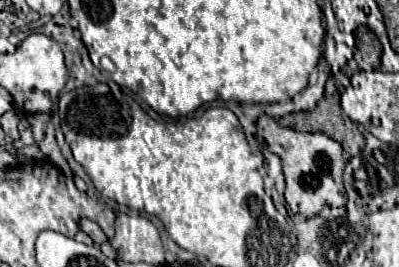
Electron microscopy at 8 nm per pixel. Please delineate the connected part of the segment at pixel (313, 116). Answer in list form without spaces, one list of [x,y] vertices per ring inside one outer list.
[[[331,79],[325,85],[323,99],[317,103],[317,107],[313,111],[293,113],[291,117],[293,117],[293,125],[289,125],[289,127],[297,129],[297,131],[327,133],[329,137],[337,139],[337,142],[352,157],[360,154],[365,146],[365,138],[359,131],[358,125],[343,113],[340,93]]]

